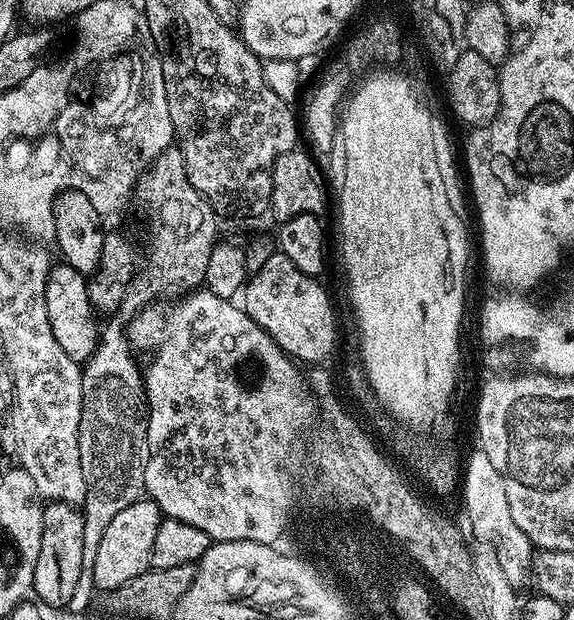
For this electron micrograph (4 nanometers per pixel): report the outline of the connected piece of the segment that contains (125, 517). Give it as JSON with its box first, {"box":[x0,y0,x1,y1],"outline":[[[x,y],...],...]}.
{"box":[93,498,160,593],"outline":[[[144,498],[133,502],[133,506],[125,506],[125,510],[121,510],[121,514],[115,515],[113,522],[105,526],[101,546],[97,546],[97,562],[93,562],[93,582],[100,593],[117,591],[151,568],[153,542],[157,539],[160,519],[160,509],[155,501]]]}

